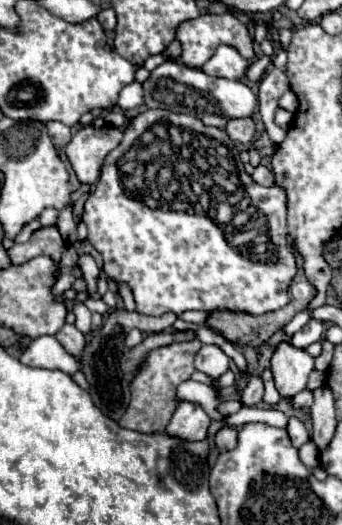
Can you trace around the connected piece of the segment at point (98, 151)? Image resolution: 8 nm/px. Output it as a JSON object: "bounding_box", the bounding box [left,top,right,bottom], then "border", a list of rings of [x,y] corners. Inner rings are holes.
{"bounding_box":[66,126,122,184],"border":[[[82,126],[66,146],[68,160],[82,184],[94,184],[100,176],[104,158],[122,140],[122,130],[116,126]]]}

